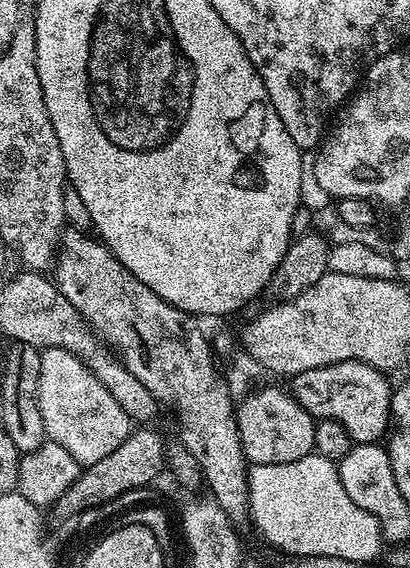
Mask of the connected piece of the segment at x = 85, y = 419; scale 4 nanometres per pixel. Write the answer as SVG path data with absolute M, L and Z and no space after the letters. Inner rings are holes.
M64 349L42 350L41 379L37 396L46 436L61 443L61 447L65 447L65 451L69 451L69 455L73 455L73 459L77 459L80 466L86 467L97 463L97 459L105 459L105 455L109 455L109 451L113 451L132 432L131 418L125 415L125 411L121 411L117 399L113 399L113 395L105 391L98 373L94 373L76 353Z

